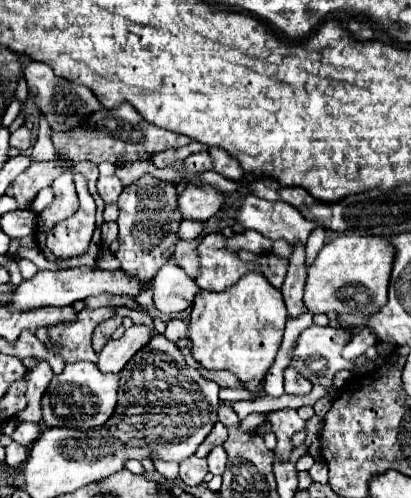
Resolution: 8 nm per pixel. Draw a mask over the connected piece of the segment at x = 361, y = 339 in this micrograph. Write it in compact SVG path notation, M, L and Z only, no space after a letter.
M363 329L361 333L353 335L351 341L345 345L345 349L343 349L343 357L349 359L349 361L355 361L355 359L361 357L361 355L365 353L365 349L371 347L371 345L375 345L375 335L371 335L369 329Z

